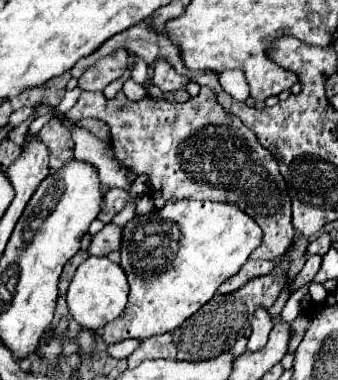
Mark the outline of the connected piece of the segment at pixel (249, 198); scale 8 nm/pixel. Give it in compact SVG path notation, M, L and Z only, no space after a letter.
M201 87L197 97L191 97L185 103L169 103L159 97L151 97L149 93L141 101L129 101L121 91L115 99L105 101L103 93L89 93L83 91L79 101L71 111L65 113L71 121L84 118L101 119L109 125L111 131L111 147L115 157L137 175L147 173L151 179L151 185L161 195L151 195L157 209L163 209L167 199L179 201L179 199L209 199L209 201L225 201L231 205L237 205L241 211L245 211L249 217L257 221L257 225L263 231L261 245L251 253L251 259L281 259L295 237L293 225L291 225L291 199L287 193L285 179L279 173L277 159L269 149L265 149L255 133L243 125L241 119L235 115L229 115L217 101L209 87Z

